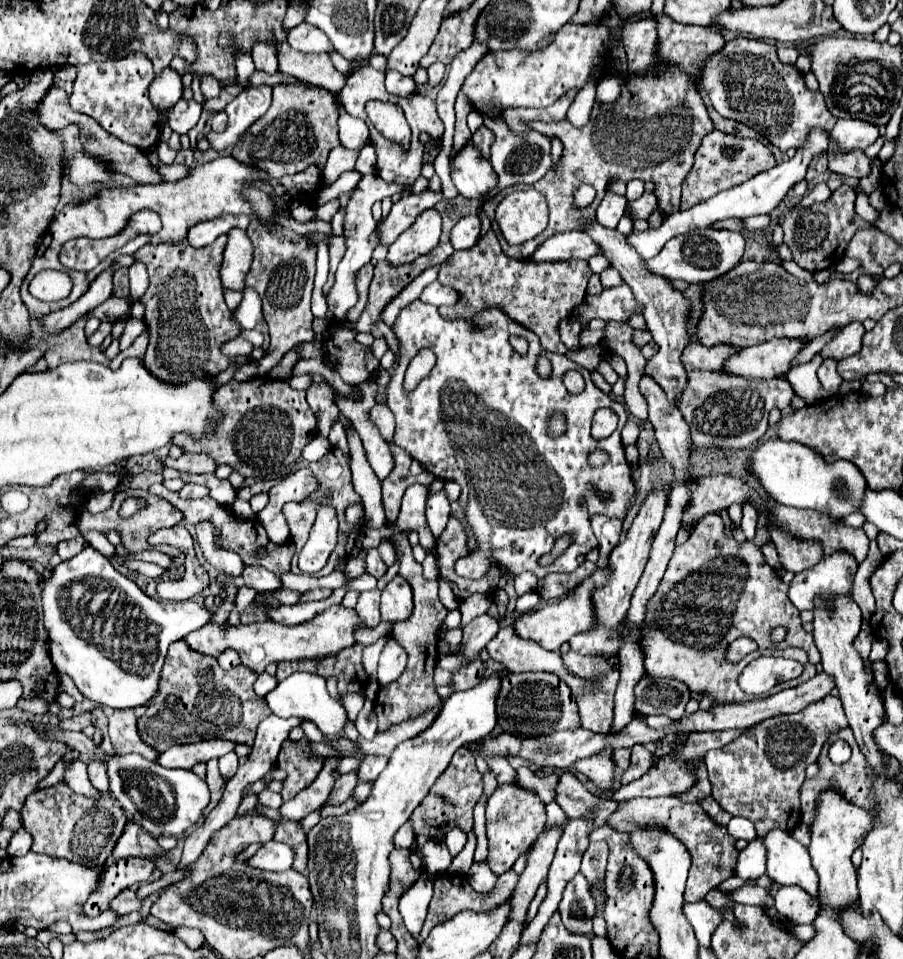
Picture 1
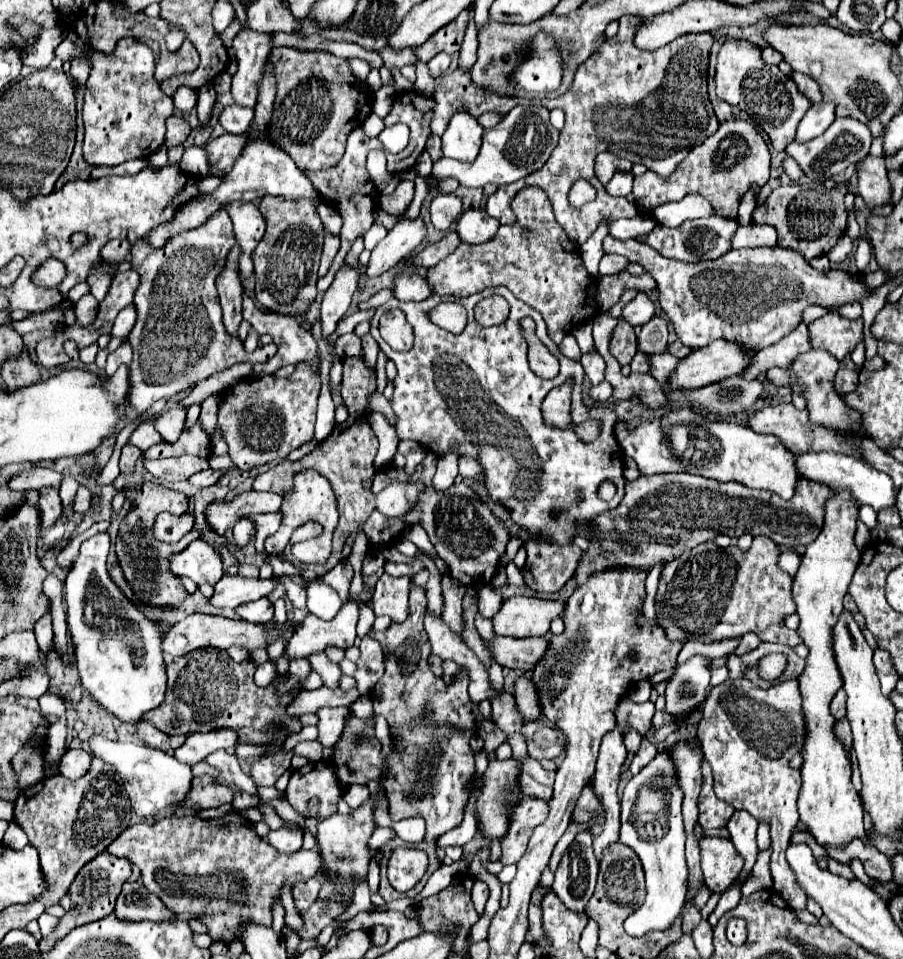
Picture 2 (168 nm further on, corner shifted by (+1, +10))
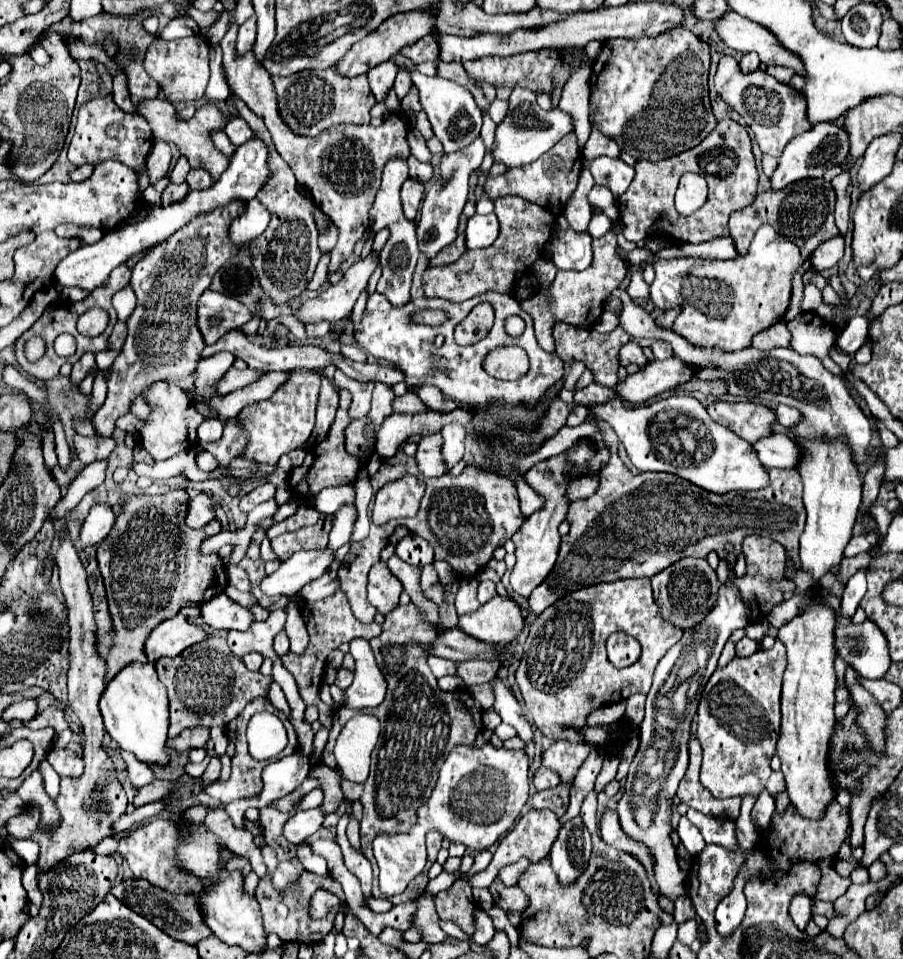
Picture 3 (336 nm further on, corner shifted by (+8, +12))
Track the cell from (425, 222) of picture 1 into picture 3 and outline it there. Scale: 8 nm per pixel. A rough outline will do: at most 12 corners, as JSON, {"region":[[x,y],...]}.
{"region":[[379,254],[359,258],[339,284],[307,300],[303,322],[341,320],[379,266]]}

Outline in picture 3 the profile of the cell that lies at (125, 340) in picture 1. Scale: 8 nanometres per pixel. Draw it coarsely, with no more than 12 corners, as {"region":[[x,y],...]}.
{"region":[[131,286],[113,296],[117,320],[125,322],[135,308]]}

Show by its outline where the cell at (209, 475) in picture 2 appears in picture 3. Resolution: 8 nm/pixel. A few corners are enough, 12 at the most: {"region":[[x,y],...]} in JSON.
{"region":[[233,420],[225,422],[221,440],[199,444],[215,456],[219,468],[241,452],[245,436]]}

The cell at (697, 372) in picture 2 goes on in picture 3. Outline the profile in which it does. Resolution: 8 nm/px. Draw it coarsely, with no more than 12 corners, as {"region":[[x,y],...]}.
{"region":[[671,356],[653,360],[617,384],[623,400],[639,404],[695,376]]}

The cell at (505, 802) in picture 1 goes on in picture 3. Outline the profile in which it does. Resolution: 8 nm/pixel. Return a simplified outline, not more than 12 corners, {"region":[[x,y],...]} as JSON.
{"region":[[529,810],[467,882],[491,886],[501,866],[543,860],[559,832],[549,810]]}

